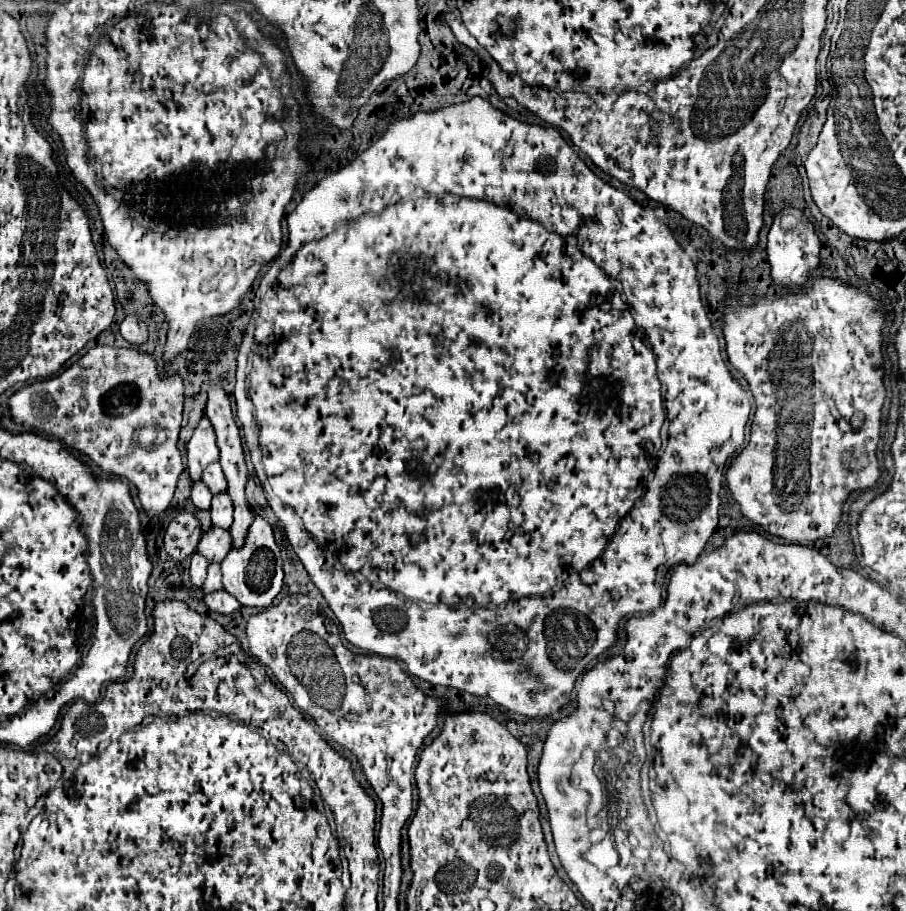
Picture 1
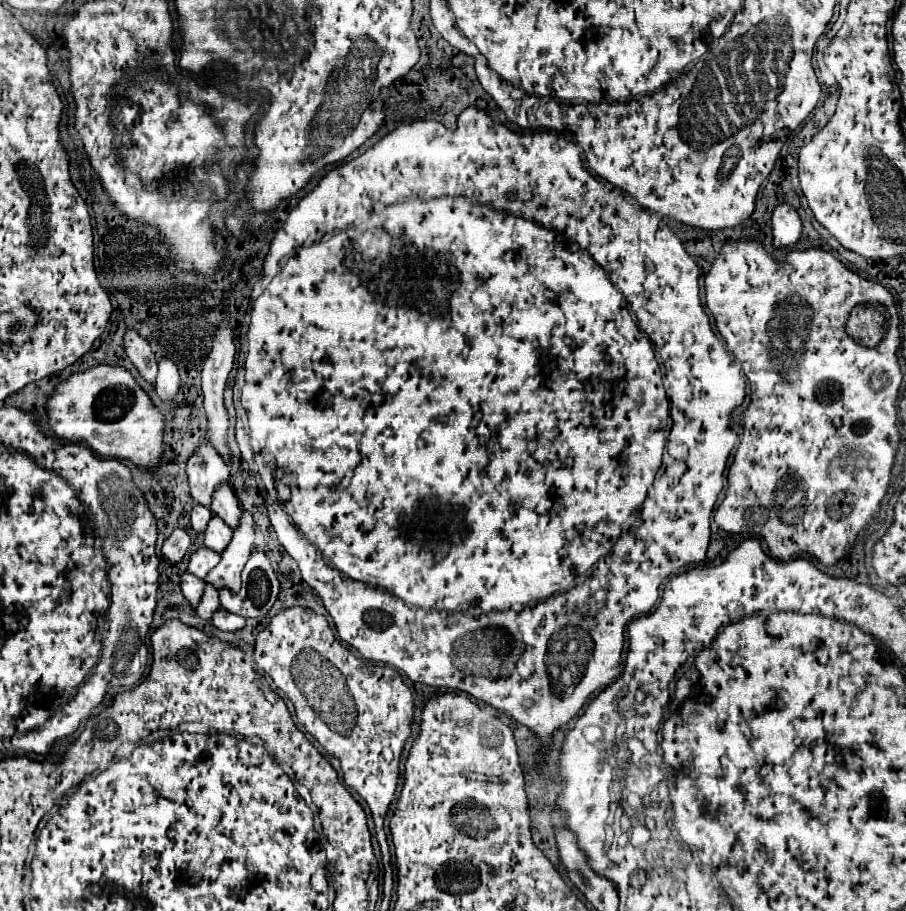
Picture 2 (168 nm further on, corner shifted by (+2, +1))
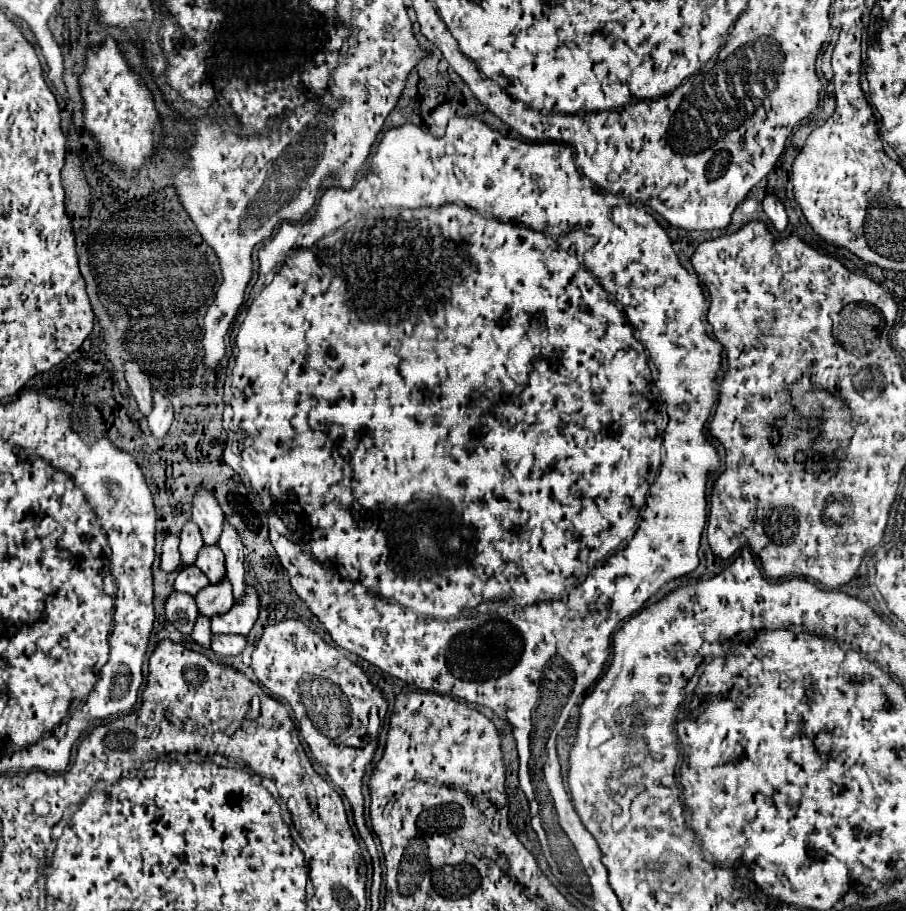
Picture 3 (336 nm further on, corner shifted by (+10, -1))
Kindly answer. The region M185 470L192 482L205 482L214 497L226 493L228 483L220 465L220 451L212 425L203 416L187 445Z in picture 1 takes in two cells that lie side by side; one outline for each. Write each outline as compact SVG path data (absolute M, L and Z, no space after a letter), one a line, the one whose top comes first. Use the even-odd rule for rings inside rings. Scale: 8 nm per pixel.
M203 416L193 437L187 445L187 465L185 470L192 482L202 482L203 474L211 463L220 462L220 451L216 443L216 435L212 425Z
M214 462L211 463L211 466L207 466L206 472L202 477L202 482L207 484L207 488L209 488L214 497L227 492L228 483L220 462Z

